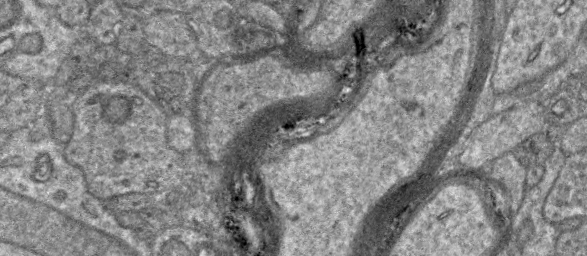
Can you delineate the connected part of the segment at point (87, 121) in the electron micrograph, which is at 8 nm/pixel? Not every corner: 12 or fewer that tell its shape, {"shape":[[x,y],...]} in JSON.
{"shape":[[130,82],[73,94],[65,158],[101,201],[186,178],[168,115]]}

